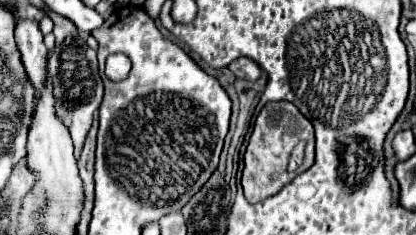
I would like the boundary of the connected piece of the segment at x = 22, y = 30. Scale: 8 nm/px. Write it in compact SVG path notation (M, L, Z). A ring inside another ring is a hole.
M18 19L16 23L16 43L22 53L22 63L26 67L26 73L30 81L36 87L36 95L44 83L46 73L46 55L48 49L44 45L44 35L38 29L38 21L34 19Z

